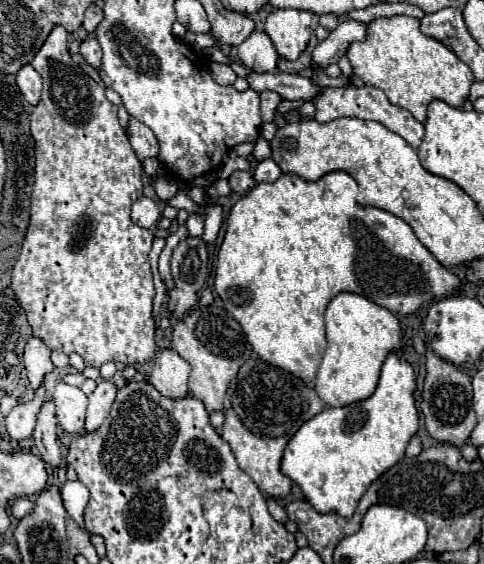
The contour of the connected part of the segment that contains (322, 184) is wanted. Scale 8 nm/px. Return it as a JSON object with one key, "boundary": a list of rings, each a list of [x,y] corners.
{"boundary":[[[342,170],[328,172],[314,182],[300,180],[296,174],[282,174],[272,184],[256,184],[230,210],[226,218],[226,236],[218,250],[214,288],[226,310],[244,328],[254,352],[262,360],[306,380],[310,386],[314,386],[326,350],[324,310],[338,292],[354,292],[390,312],[412,314],[424,302],[434,302],[452,294],[460,284],[460,278],[448,272],[418,242],[412,228],[402,218],[380,208],[360,206],[356,202],[356,192],[356,180]]]}

